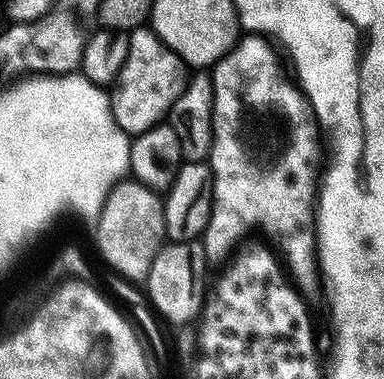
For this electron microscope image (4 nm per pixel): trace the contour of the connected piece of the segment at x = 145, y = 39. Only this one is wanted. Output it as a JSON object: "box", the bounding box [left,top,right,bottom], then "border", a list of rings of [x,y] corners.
{"box":[110,25,190,136],"border":[[[142,25],[128,34],[126,64],[116,77],[110,90],[112,115],[129,136],[145,134],[150,128],[161,125],[172,110],[174,100],[182,96],[190,77],[189,67],[147,25]]]}

